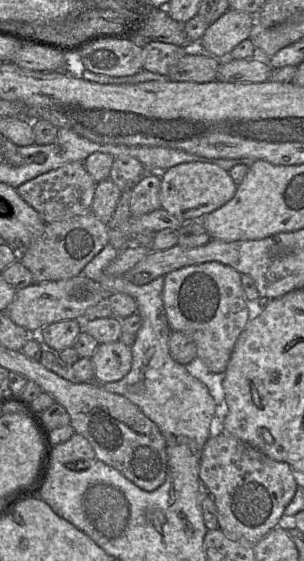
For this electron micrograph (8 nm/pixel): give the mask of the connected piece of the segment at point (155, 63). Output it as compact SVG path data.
M150 42L143 46L143 70L166 76L186 54L187 49L163 42Z

